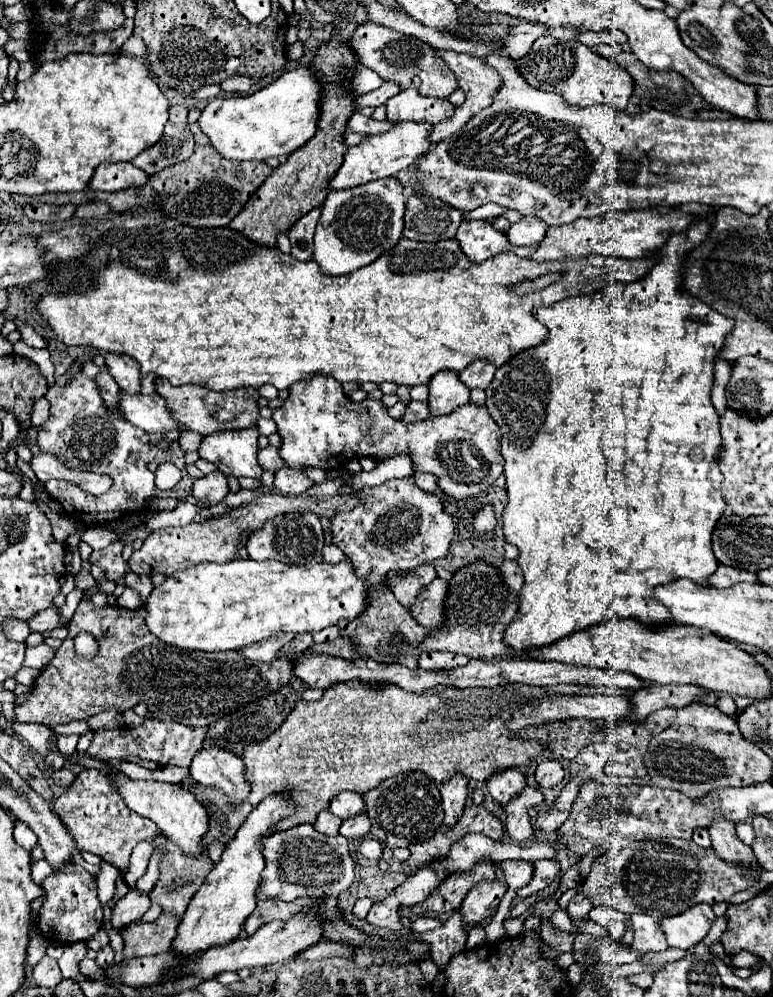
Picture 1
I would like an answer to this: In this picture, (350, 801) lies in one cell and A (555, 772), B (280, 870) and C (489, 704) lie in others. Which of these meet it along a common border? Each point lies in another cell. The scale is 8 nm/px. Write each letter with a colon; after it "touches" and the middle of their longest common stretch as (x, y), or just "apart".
A: apart
B: apart
C: touches (342, 792)

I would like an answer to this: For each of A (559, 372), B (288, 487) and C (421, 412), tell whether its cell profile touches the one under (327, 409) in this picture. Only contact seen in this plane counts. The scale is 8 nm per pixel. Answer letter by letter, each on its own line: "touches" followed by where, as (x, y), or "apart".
A: touches (499, 432)
B: touches (294, 468)
C: touches (414, 421)

